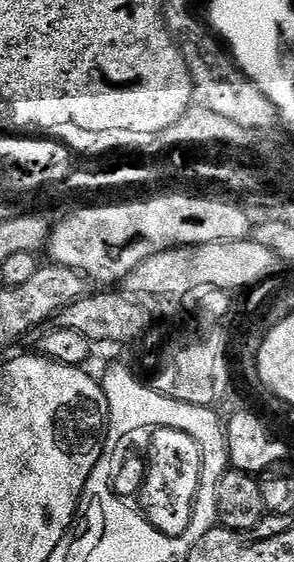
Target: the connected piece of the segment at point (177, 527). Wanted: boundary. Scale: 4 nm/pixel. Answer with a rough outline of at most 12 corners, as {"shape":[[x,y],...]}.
{"shape":[[155,429],[139,507],[158,532],[193,525],[204,454],[184,431]]}

